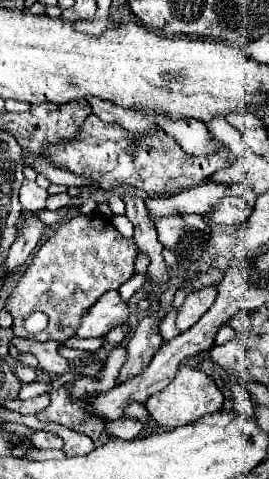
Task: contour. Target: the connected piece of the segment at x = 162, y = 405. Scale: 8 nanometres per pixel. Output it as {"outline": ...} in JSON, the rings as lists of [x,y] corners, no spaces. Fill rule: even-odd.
{"outline":[[[181,366],[177,376],[173,378],[173,382],[159,394],[153,394],[149,400],[147,400],[147,410],[151,414],[151,418],[159,424],[159,426],[165,426],[165,428],[177,428],[177,426],[183,426],[183,424],[189,424],[189,422],[195,422],[197,418],[205,416],[205,414],[215,414],[217,410],[221,410],[223,406],[223,394],[219,392],[219,388],[215,386],[215,382],[199,372],[199,370],[193,370],[191,366]]]}

